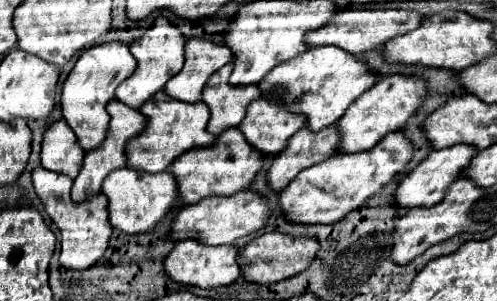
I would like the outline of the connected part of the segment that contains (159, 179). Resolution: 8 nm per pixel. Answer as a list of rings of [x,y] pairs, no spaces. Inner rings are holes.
[[[131,167],[113,171],[101,189],[109,199],[109,221],[115,229],[123,233],[147,233],[157,227],[159,221],[167,217],[167,213],[179,201],[179,185],[171,171],[163,173],[145,173]]]

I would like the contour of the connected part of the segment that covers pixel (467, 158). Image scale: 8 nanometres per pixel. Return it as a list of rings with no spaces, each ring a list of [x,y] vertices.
[[[453,145],[447,149],[431,151],[423,163],[419,163],[407,177],[403,177],[403,181],[399,183],[399,187],[395,191],[395,205],[397,207],[433,207],[435,203],[439,203],[445,197],[445,191],[459,177],[463,177],[465,169],[469,167],[475,153],[477,153],[477,149],[469,147],[469,145]]]

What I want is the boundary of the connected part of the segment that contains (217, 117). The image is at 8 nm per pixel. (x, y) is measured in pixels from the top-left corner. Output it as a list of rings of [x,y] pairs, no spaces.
[[[227,63],[217,73],[213,73],[213,79],[209,79],[203,89],[203,101],[211,109],[209,131],[215,135],[221,135],[229,127],[237,127],[245,119],[249,103],[261,97],[257,85],[233,87],[229,83],[231,73],[233,73],[233,63]]]

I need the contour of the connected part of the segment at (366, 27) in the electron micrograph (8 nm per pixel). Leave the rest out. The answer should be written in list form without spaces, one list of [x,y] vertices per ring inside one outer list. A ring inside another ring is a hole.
[[[345,9],[335,19],[331,19],[325,27],[307,33],[305,41],[313,47],[335,45],[335,47],[339,47],[343,51],[349,51],[353,55],[361,55],[363,51],[383,47],[389,39],[393,39],[397,35],[405,35],[405,33],[417,29],[419,23],[423,23],[423,17],[417,11],[411,11],[411,9],[375,9],[375,11]]]

